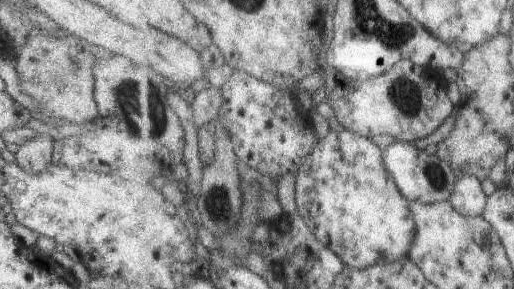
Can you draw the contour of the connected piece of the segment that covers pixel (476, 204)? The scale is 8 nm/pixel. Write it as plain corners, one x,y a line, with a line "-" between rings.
468,175
459,180
452,204
468,217
481,217
489,207
490,196
485,193
483,180

